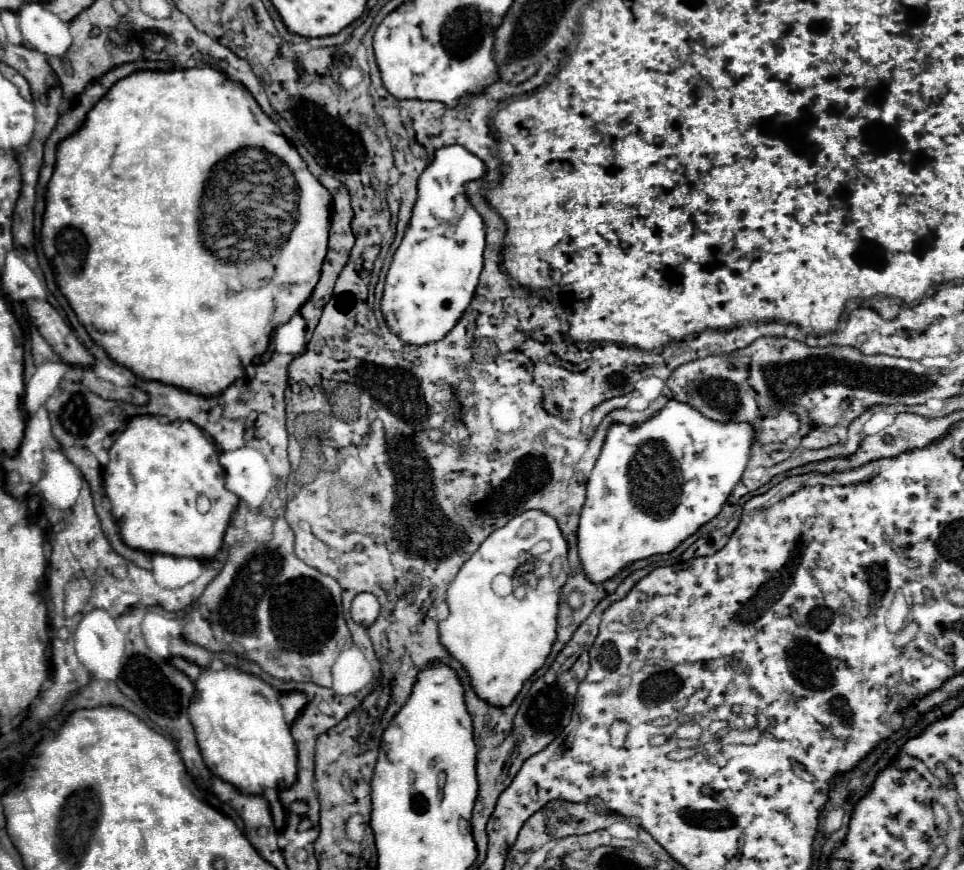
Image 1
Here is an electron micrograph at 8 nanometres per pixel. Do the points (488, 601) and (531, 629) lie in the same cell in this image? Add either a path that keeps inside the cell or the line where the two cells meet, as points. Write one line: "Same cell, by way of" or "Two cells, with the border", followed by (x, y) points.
Same cell, by way of (511, 617)

